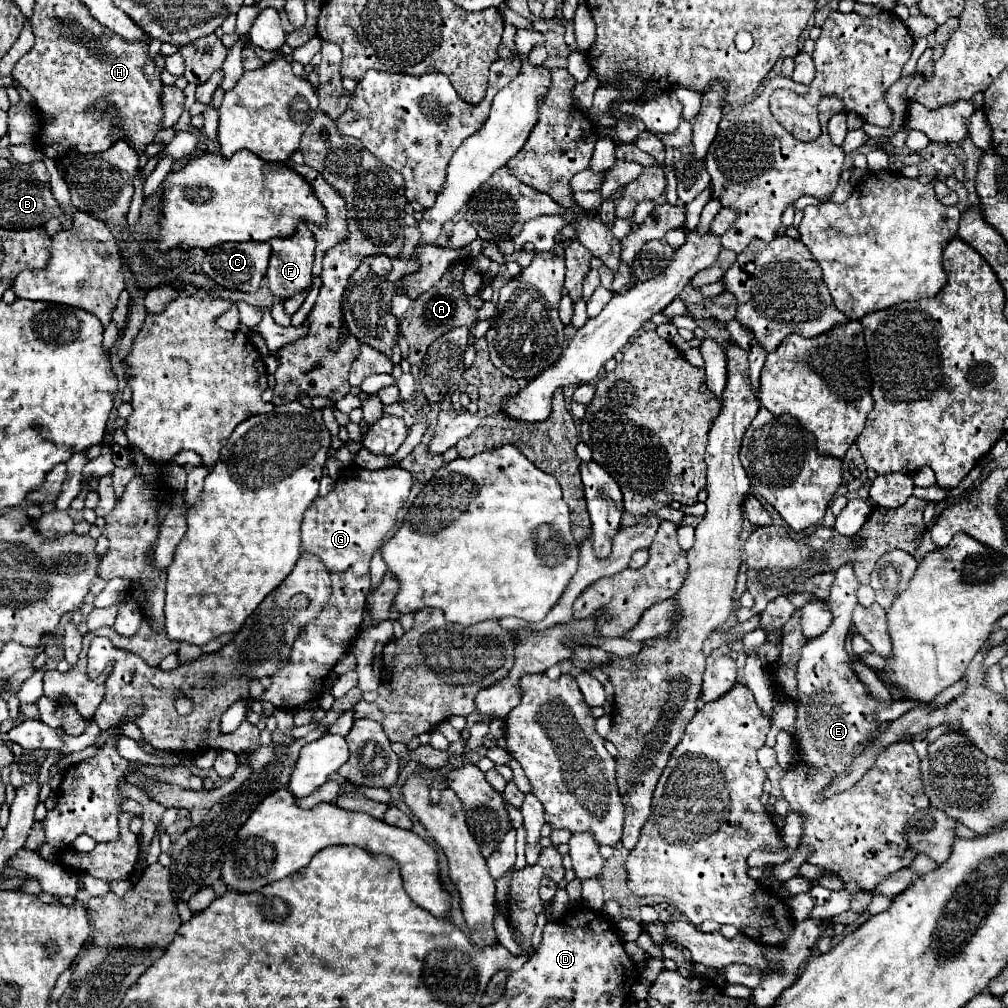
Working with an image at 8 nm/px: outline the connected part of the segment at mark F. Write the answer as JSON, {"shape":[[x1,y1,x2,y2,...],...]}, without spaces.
{"shape":[[301,224,291,240,269,240,271,244,271,260,267,268,267,284,271,292,279,298,293,298,307,290,311,286,311,266,313,266,313,256,315,256,315,236,313,232]]}

